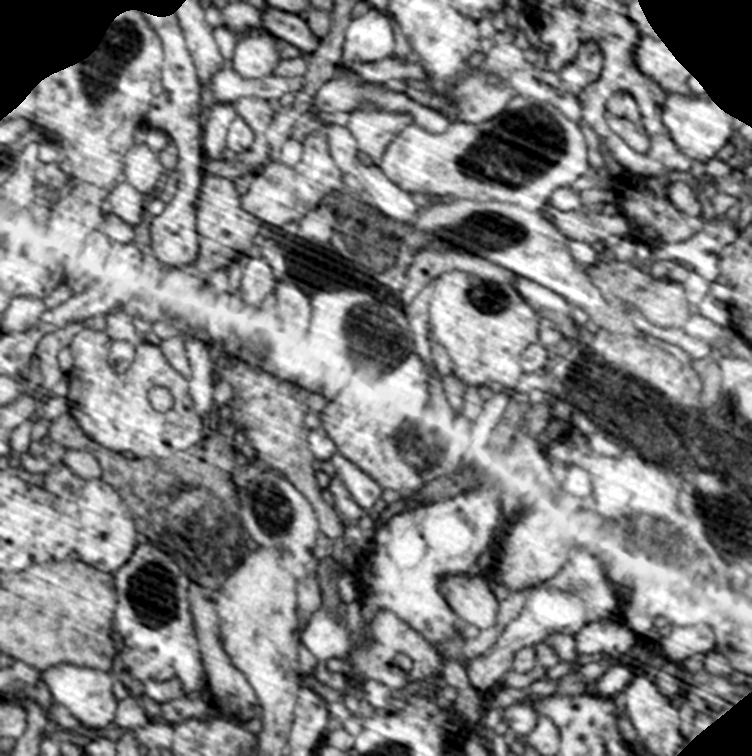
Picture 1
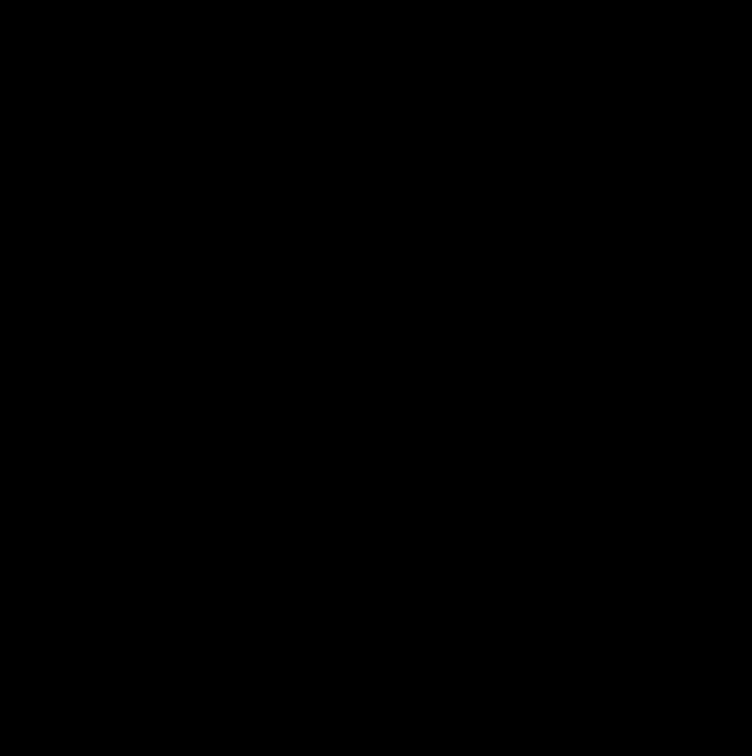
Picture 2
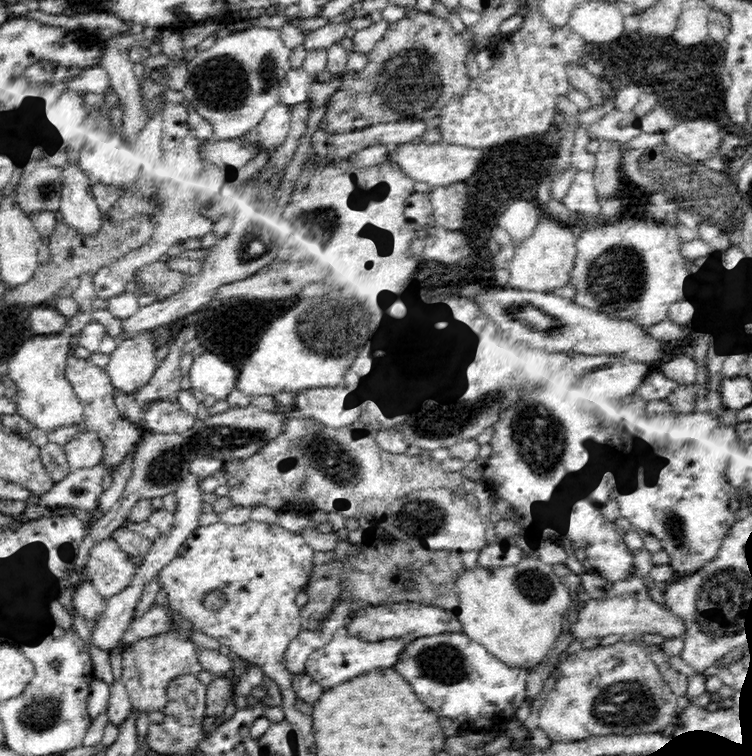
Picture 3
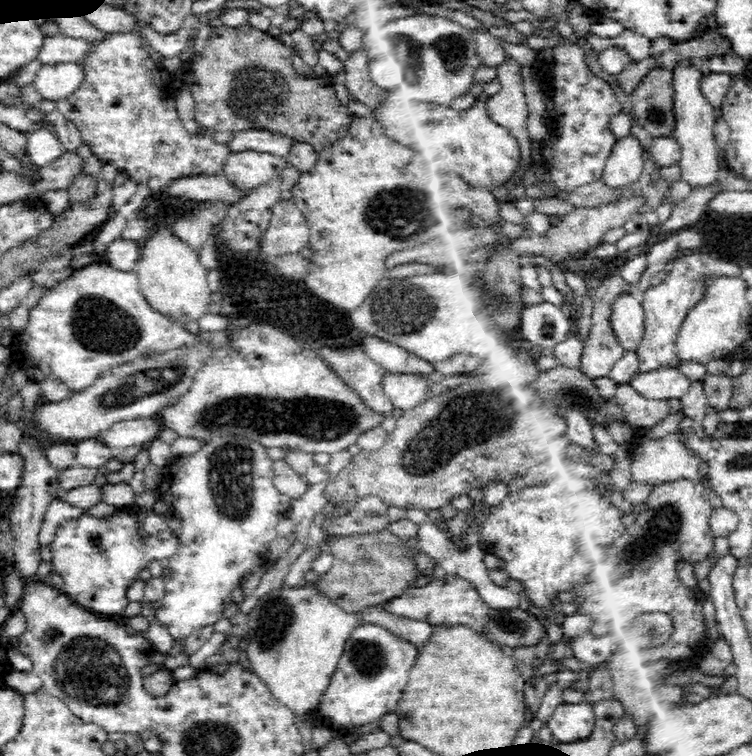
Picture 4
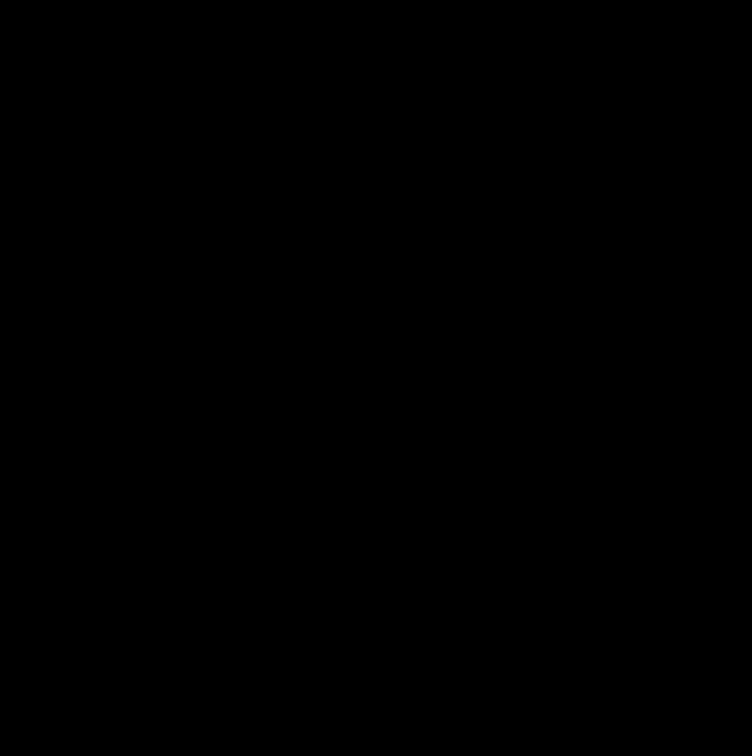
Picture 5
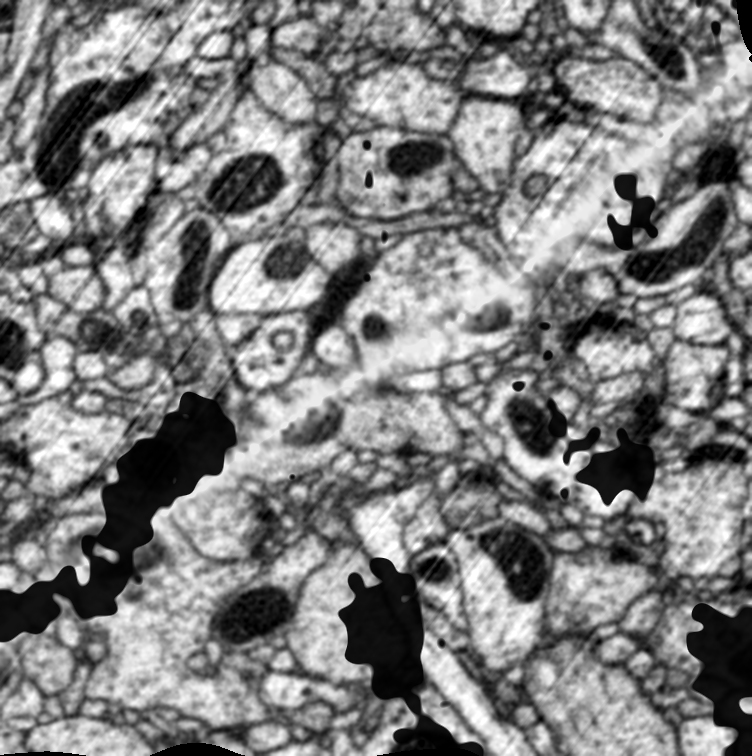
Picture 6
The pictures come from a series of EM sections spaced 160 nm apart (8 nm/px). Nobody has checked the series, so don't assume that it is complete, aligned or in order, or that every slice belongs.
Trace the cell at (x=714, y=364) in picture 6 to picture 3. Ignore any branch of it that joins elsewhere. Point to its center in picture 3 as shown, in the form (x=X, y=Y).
(x=683, y=495)

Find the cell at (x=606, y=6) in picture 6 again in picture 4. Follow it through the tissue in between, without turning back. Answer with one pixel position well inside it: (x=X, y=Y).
(x=42, y=147)

